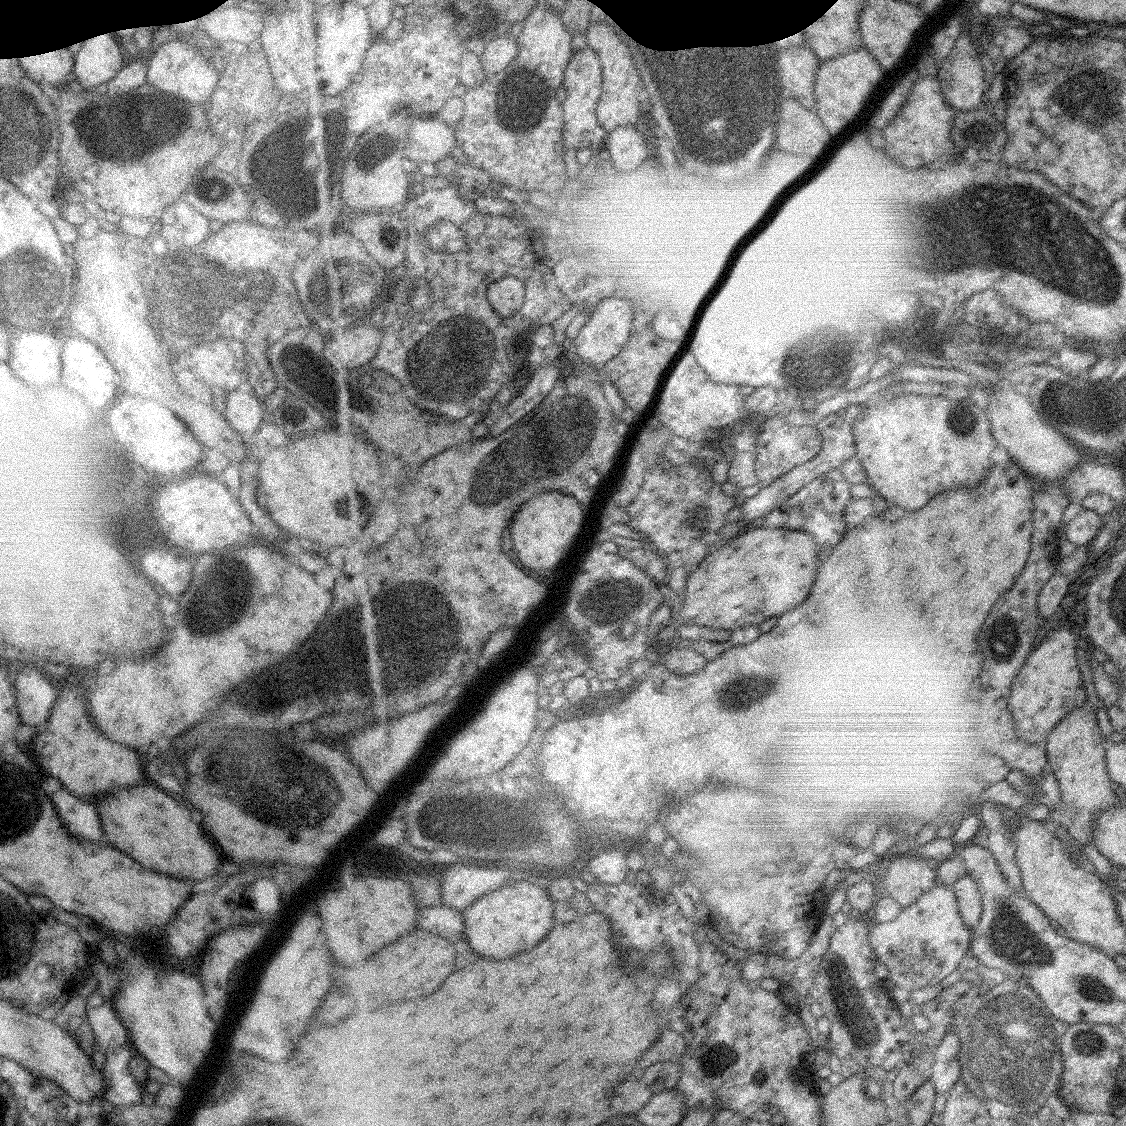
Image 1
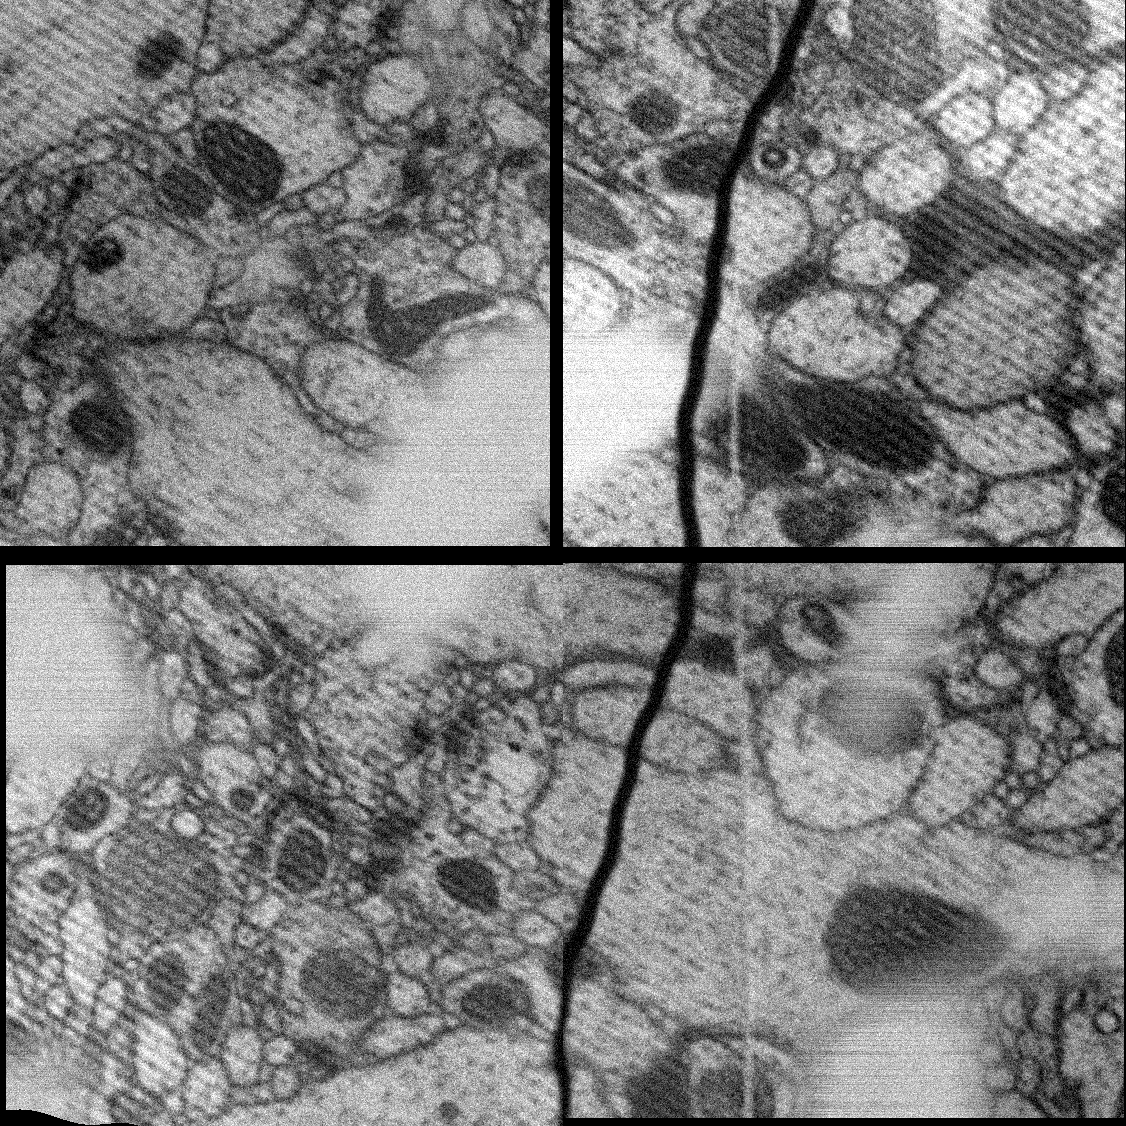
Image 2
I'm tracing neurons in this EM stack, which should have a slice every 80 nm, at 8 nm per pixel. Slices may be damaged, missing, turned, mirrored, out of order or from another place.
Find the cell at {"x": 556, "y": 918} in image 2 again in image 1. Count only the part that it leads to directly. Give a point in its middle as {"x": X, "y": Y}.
{"x": 634, "y": 1096}

